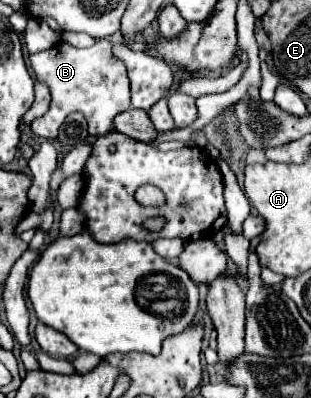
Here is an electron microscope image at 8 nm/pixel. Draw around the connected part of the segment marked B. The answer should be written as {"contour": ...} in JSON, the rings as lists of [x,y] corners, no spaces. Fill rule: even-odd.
{"contour":[[[99,40],[91,48],[73,48],[67,42],[59,42],[49,50],[33,54],[29,60],[33,62],[37,80],[45,82],[53,96],[47,114],[31,122],[33,134],[41,138],[57,138],[59,126],[71,112],[81,112],[85,116],[91,136],[107,134],[113,130],[113,118],[131,106],[127,68],[121,60],[115,60],[111,54],[111,42],[107,40]]]}

